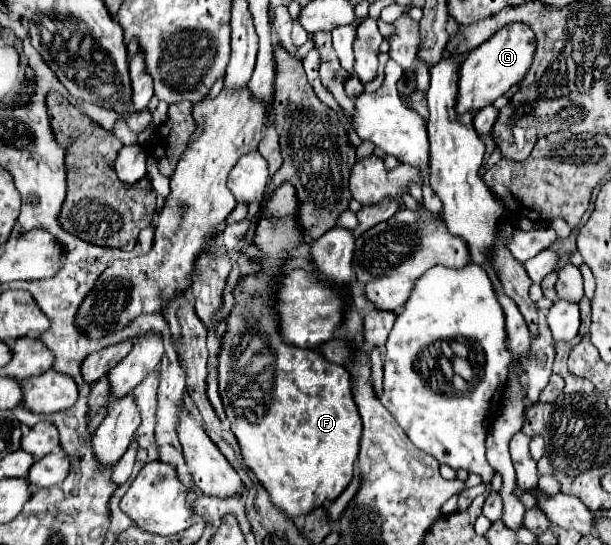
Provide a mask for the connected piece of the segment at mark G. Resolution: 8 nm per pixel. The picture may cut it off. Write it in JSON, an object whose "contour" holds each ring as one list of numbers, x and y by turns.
{"contour":[[509,23,503,29,499,29,491,39,471,49,459,69,457,111,479,111,485,105,493,103,497,97,505,95,511,87,519,85,521,77,525,77,525,71,529,71,529,65,533,63,535,47,535,33,525,23]]}

